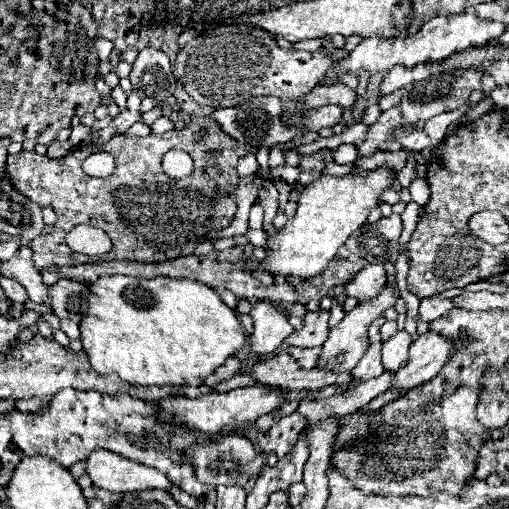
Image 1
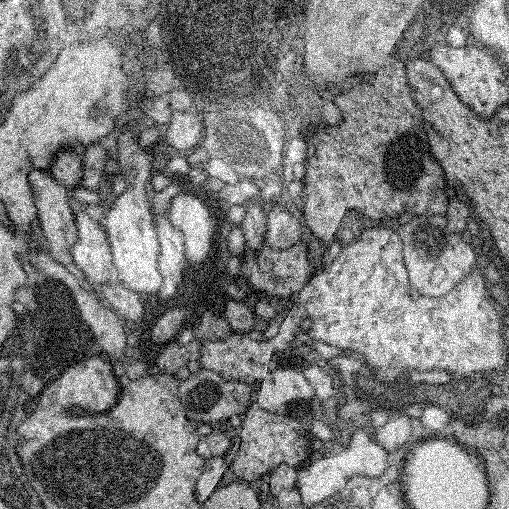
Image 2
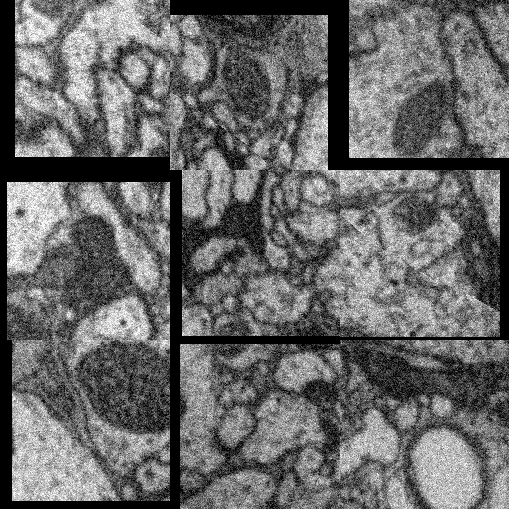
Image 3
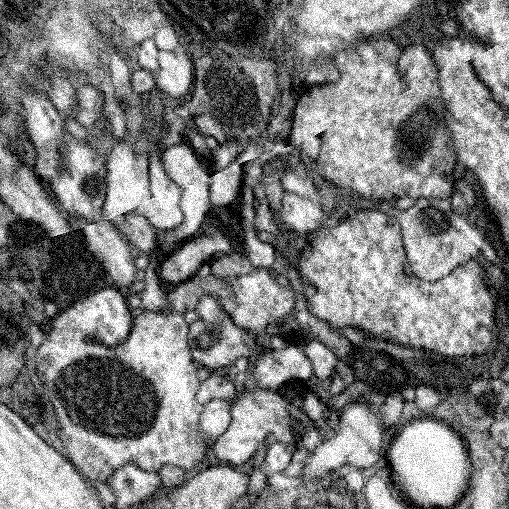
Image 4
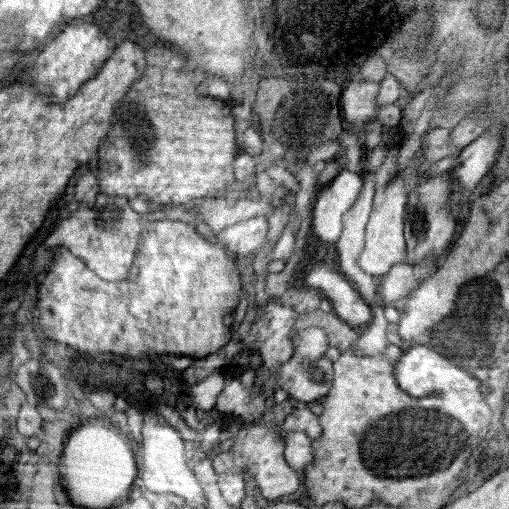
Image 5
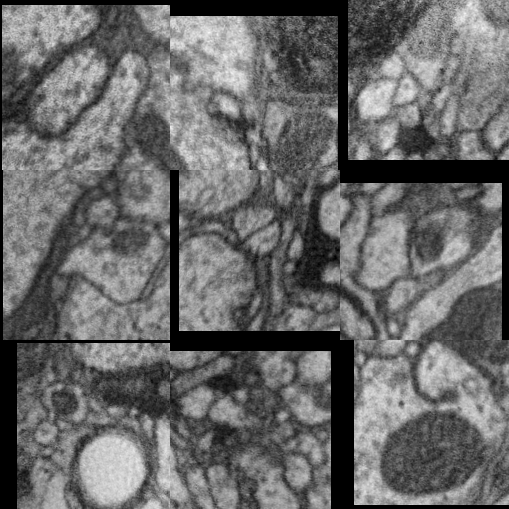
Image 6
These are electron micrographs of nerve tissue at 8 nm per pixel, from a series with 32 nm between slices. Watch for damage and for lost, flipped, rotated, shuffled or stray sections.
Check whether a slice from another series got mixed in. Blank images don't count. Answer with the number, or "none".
1

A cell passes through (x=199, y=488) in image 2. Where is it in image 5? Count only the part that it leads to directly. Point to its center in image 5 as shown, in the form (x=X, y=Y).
(x=297, y=447)

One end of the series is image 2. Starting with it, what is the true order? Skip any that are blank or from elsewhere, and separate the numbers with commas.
2, 3, 4, 5, 6

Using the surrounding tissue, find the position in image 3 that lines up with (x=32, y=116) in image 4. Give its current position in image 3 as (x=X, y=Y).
(x=100, y=85)

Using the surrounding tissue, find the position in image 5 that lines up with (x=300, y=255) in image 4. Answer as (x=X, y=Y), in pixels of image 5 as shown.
(x=241, y=283)

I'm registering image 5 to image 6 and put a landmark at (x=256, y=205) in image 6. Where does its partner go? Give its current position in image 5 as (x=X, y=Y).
(x=231, y=197)

